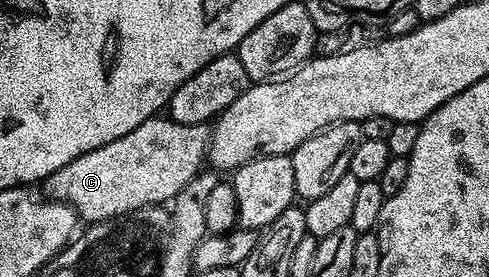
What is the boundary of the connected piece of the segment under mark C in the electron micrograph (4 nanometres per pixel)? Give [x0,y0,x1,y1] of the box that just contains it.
[44,117,210,224]

